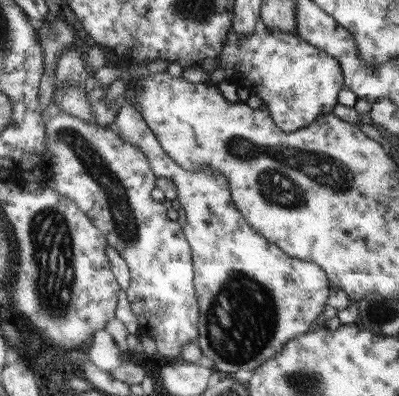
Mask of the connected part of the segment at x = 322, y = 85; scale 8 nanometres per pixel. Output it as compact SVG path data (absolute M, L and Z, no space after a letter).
M256 23L256 30L248 36L238 36L230 29L230 38L226 39L226 44L218 57L218 66L232 69L232 76L228 82L236 85L237 88L248 88L262 99L264 107L268 108L273 119L282 131L300 131L301 127L306 127L312 123L318 115L330 114L334 105L339 103L338 93L344 88L344 73L341 65L328 55L325 51L310 46L310 44L298 38L294 32L270 32L264 23Z

